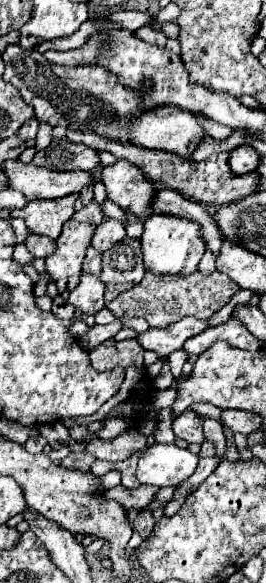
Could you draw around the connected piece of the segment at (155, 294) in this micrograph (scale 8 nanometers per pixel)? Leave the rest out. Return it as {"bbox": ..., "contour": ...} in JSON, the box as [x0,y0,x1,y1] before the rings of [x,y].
{"bbox":[106,271,238,329],"contour":[[[196,271],[190,277],[182,277],[182,281],[178,281],[178,277],[154,277],[152,273],[146,273],[136,287],[124,291],[106,307],[112,311],[116,319],[144,317],[150,323],[150,327],[164,329],[188,315],[208,321],[216,311],[220,311],[232,299],[234,293],[238,293],[238,285],[234,285],[234,281],[230,281],[230,277],[226,277],[220,271],[212,273],[210,277],[202,277]]]}

